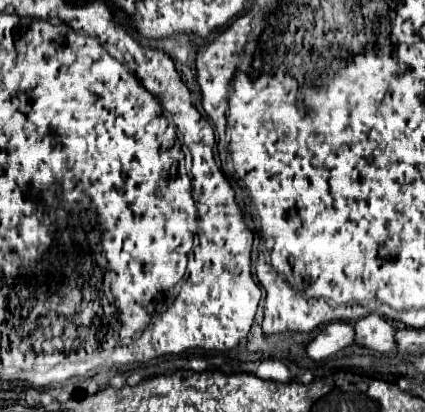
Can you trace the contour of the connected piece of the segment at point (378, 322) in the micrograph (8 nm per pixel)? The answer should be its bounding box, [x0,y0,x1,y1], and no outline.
[354,315,396,353]

